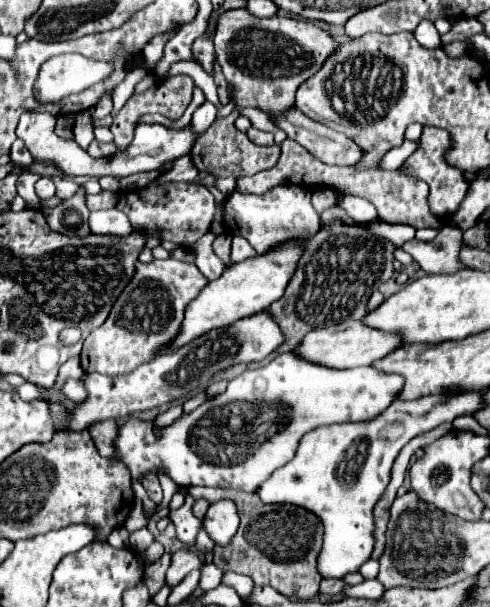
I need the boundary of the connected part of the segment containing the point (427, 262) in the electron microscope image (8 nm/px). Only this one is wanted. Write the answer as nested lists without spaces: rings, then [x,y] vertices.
[[[443,226],[439,230],[438,235],[431,242],[419,242],[419,240],[409,240],[403,244],[403,250],[407,254],[413,256],[413,260],[417,260],[421,264],[421,269],[427,274],[453,274],[459,272],[461,268],[469,268],[469,266],[461,266],[459,264],[459,244],[463,242],[463,234],[461,230],[453,228],[453,226]]]

